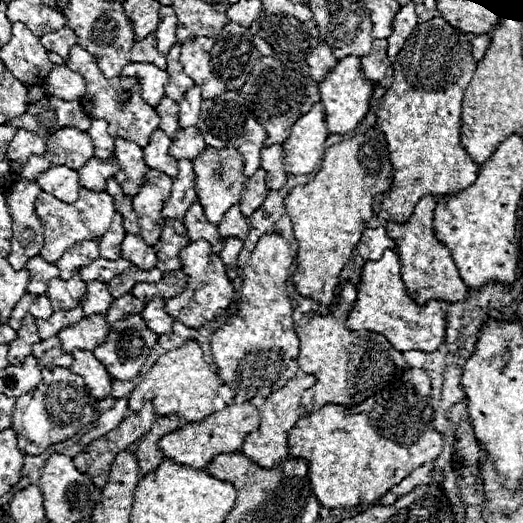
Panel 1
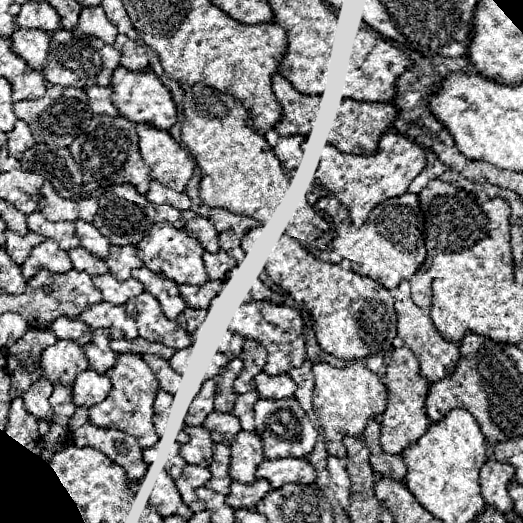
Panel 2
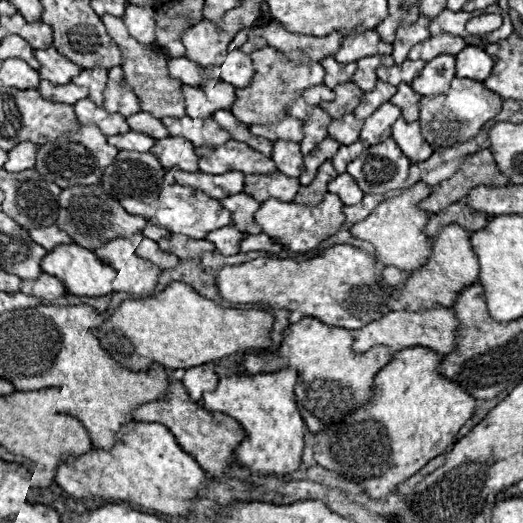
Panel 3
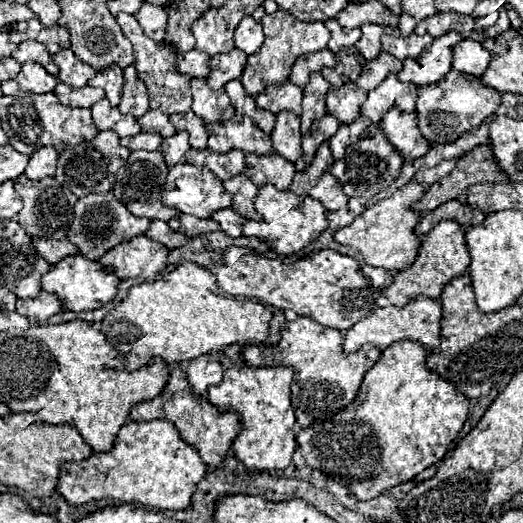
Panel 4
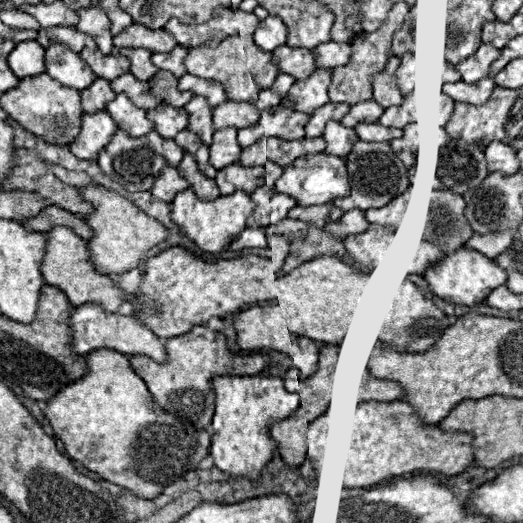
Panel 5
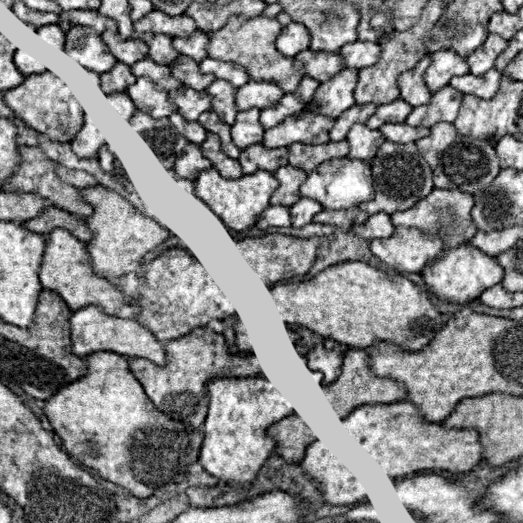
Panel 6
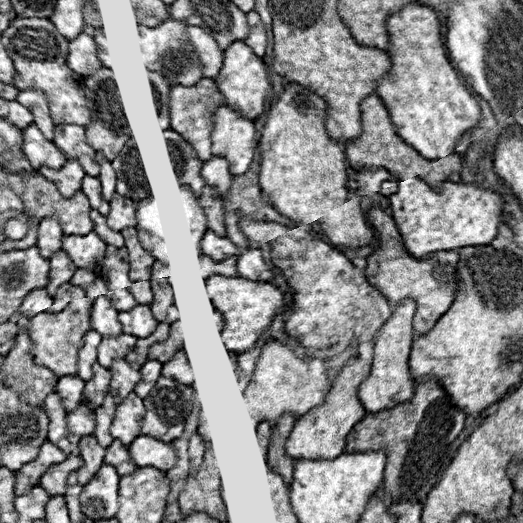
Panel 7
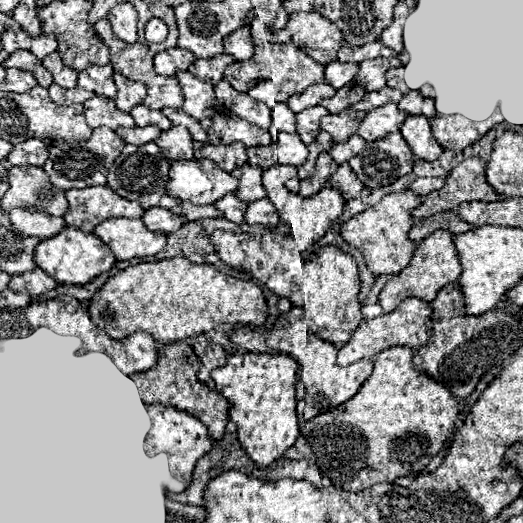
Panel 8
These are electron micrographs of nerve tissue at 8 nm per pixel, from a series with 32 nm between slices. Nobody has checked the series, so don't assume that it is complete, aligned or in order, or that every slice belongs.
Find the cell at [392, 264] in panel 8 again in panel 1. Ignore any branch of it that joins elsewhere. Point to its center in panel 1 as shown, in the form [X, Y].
[181, 384]

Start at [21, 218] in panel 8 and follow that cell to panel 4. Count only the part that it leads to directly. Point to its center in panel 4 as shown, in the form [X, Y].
[53, 251]

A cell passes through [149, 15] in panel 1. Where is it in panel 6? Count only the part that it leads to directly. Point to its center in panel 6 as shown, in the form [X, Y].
[482, 61]

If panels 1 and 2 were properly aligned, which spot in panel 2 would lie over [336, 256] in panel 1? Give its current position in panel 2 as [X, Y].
[279, 192]

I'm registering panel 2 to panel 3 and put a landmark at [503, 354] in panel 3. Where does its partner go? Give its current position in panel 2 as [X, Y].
[495, 389]

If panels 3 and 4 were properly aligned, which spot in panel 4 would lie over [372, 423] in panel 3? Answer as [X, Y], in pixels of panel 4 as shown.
[363, 424]

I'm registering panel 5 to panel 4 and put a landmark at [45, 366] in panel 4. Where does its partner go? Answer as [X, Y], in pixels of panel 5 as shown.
[503, 356]

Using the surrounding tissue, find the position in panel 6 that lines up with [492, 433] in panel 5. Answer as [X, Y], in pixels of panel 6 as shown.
[495, 432]

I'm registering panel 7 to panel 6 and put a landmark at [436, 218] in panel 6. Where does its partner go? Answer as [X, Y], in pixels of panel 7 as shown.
[200, 119]

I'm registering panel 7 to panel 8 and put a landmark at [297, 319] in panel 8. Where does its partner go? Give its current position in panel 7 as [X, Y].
[376, 268]

